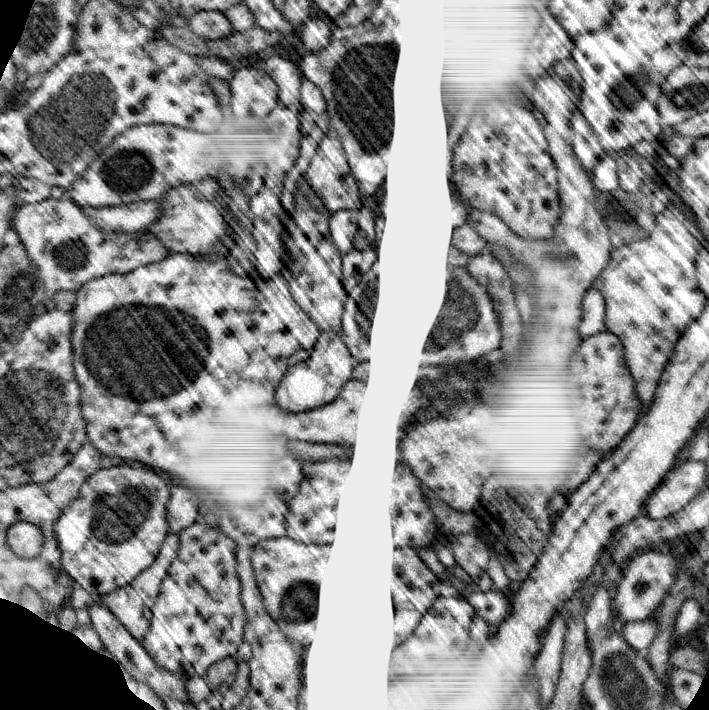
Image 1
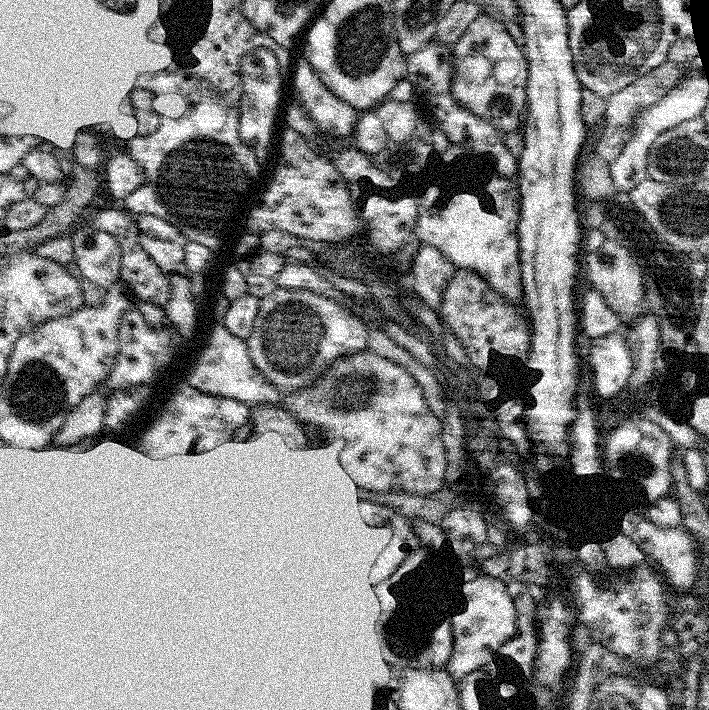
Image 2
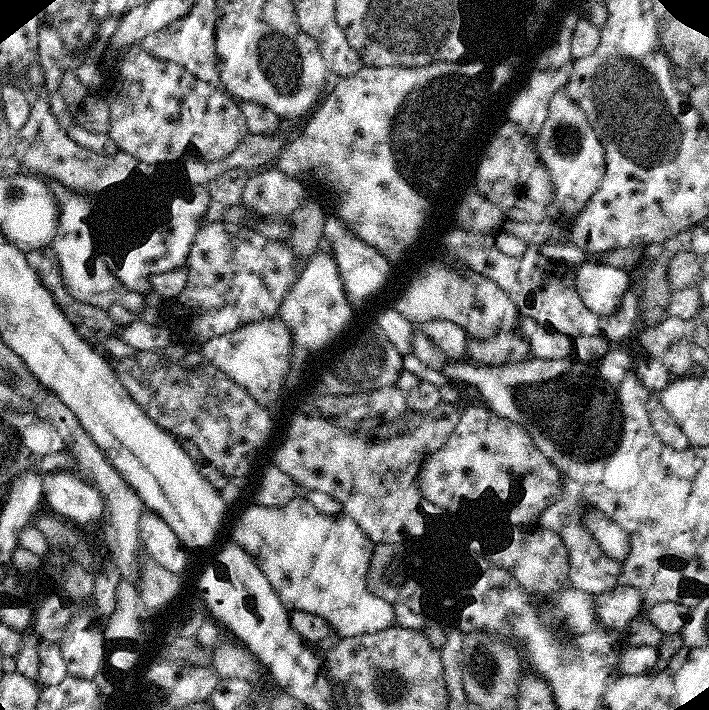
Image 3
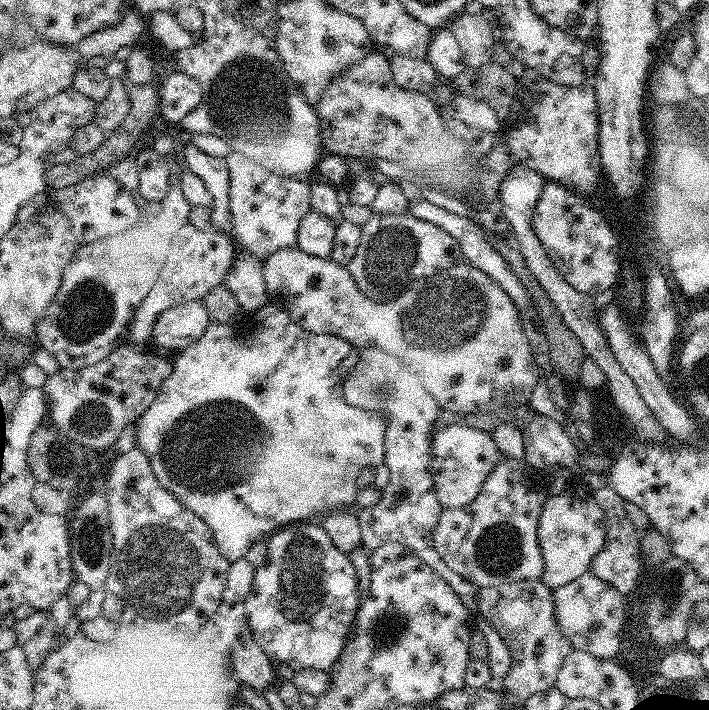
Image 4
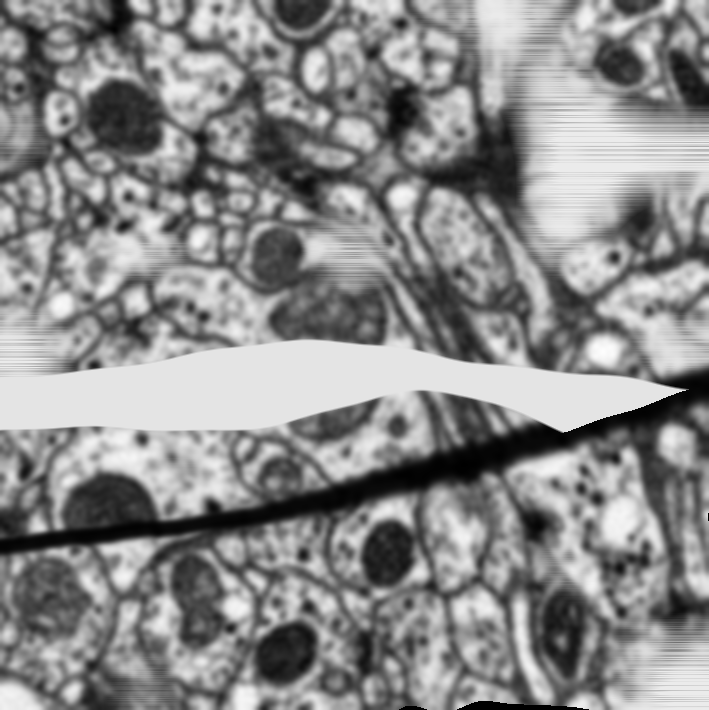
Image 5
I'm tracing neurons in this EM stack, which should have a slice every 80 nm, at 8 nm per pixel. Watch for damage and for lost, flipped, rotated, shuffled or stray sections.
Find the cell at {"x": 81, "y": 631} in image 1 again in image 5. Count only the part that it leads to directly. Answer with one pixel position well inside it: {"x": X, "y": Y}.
{"x": 303, "y": 631}

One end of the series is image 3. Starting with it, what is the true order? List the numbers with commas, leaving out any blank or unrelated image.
3, 1, 2, 4, 5

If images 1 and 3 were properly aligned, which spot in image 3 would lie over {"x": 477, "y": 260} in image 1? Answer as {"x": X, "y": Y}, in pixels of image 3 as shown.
{"x": 407, "y": 404}

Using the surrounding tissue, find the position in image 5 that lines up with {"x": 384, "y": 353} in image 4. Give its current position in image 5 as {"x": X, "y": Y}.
{"x": 276, "y": 437}

